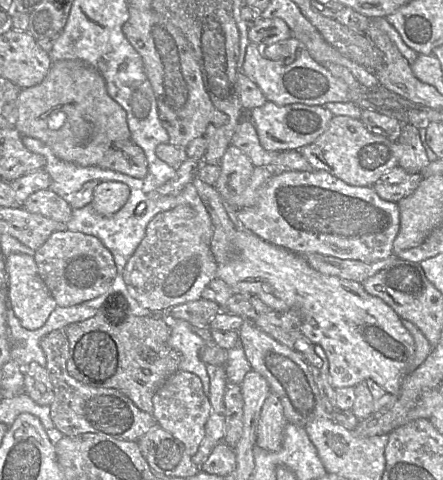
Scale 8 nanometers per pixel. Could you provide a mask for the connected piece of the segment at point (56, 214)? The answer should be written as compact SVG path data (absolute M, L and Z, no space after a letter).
M48 189L31 194L23 207L30 213L41 214L60 223L67 223L72 217L70 204Z

